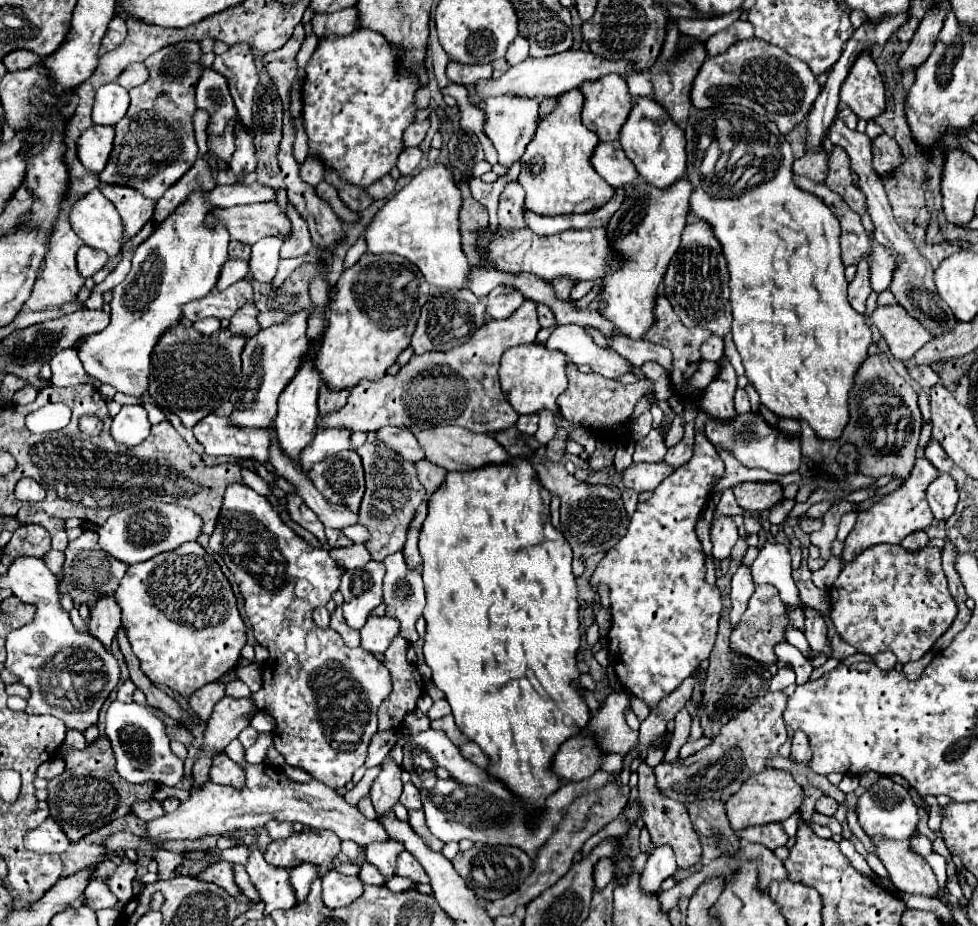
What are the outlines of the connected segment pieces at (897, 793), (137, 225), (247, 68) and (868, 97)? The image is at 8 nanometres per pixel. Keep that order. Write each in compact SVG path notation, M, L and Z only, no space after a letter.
M881 776L873 786L869 786L865 790L865 794L859 796L855 812L857 812L861 828L871 838L873 836L883 836L887 840L909 840L915 834L917 822L919 822L917 806L913 802L909 790L903 788L901 784L895 784L887 776Z
M103 184L101 192L115 204L117 212L127 224L127 238L135 236L153 218L157 200L145 198L143 194L139 194L139 190L121 184Z
M233 44L229 52L215 56L211 68L227 78L231 96L239 112L237 120L243 122L247 128L251 128L253 126L253 120L251 120L253 92L259 82L251 48L247 44Z
M863 50L853 62L849 76L841 86L841 102L863 120L873 120L883 112L885 86L871 58L871 50Z

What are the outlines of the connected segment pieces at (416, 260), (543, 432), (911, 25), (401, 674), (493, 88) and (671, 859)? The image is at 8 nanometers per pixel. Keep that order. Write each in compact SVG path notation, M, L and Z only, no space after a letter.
M435 164L413 176L413 180L397 192L393 198L389 198L373 216L365 230L365 242L369 254L399 254L407 260L411 260L425 276L427 282L445 290L465 290L471 284L471 264L463 252L461 246L461 234L459 234L459 208L461 208L461 192L455 186L453 172L443 166Z
M547 409L539 413L538 430L534 438L541 444L547 444L555 435L556 428L553 417L553 413Z
M909 16L909 20L901 26L901 32L897 32L899 40L901 40L901 42L909 42L909 40L913 38L913 34L915 34L917 28L919 28L919 20L917 20L915 16Z
M397 636L385 652L385 666L393 678L393 692L379 706L379 732L399 730L403 718L415 710L423 694L423 680L413 662L407 660L409 642Z
M567 50L561 54L553 54L547 58L527 58L517 66L509 66L509 70L501 76L501 78L489 78L489 80L479 80L469 88L469 94L473 98L477 98L479 102L487 102L489 98L495 96L511 96L511 98L537 98L543 100L547 96L559 96L565 94L577 86L581 86L587 80L595 80L601 78L603 74L609 72L617 72L617 74L625 74L625 70L631 70L633 66L619 60L619 62L609 62L603 60L591 52L581 52L581 50Z
M655 846L653 852L649 854L649 860L643 868L641 874L641 884L647 892L659 892L661 890L661 882L669 876L673 876L677 870L675 864L675 852L673 848L667 846Z

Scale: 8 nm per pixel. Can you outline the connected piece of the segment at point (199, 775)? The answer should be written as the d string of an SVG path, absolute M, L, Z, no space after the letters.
M221 698L215 708L211 718L207 720L205 728L205 742L203 742L203 752L195 760L193 766L192 787L202 786L209 782L209 766L213 754L225 750L225 746L235 740L241 730L245 730L251 724L253 712L257 712L257 706L253 698Z

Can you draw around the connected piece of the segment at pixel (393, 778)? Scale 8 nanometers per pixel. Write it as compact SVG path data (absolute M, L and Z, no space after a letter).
M385 760L383 764L385 764L383 772L375 778L371 792L369 792L379 818L393 810L393 806L399 802L399 796L401 796L401 790L403 790L401 768L391 760Z

